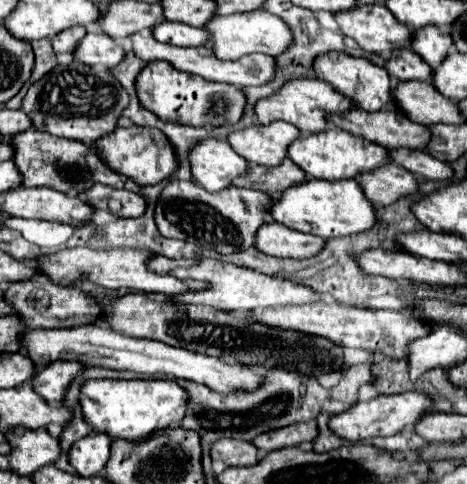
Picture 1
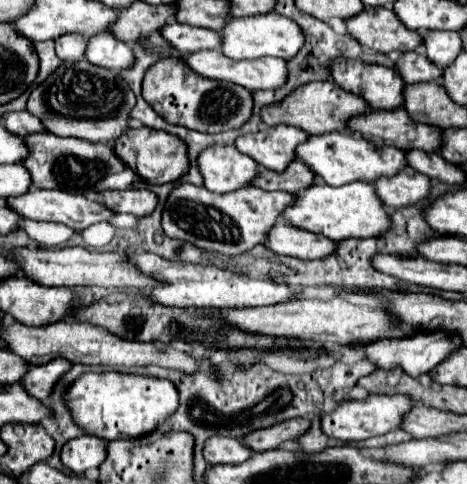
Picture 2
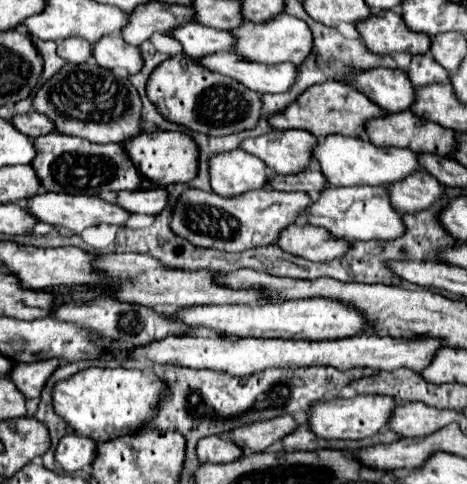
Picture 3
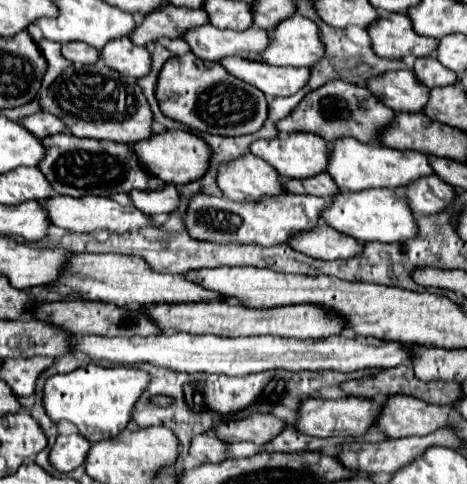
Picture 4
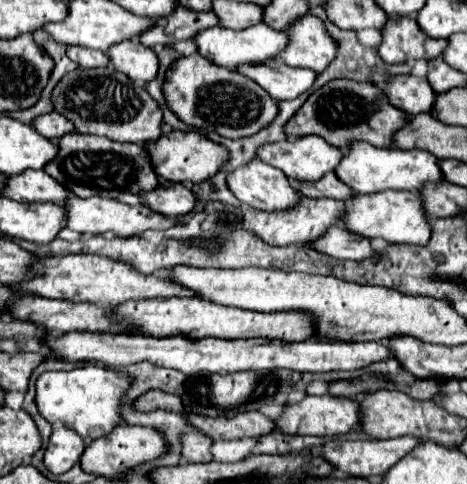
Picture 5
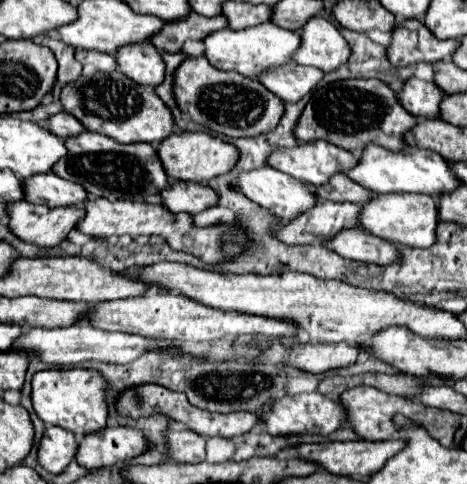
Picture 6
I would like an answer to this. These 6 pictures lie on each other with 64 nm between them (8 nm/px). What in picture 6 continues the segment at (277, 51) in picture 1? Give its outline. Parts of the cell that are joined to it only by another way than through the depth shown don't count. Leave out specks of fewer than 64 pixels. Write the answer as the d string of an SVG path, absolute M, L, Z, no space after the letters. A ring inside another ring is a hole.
M322 16L310 18L300 30L302 44L294 54L294 62L320 68L322 72L334 72L340 64L348 62L352 54L338 26Z

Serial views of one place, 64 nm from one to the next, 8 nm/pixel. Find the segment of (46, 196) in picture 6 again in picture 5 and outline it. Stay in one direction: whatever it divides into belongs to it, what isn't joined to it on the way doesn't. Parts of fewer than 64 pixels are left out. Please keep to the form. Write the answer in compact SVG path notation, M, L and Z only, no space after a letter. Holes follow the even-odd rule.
M26 170L20 176L10 176L4 196L18 202L52 202L62 206L64 200L72 198L72 192L66 192L44 170Z

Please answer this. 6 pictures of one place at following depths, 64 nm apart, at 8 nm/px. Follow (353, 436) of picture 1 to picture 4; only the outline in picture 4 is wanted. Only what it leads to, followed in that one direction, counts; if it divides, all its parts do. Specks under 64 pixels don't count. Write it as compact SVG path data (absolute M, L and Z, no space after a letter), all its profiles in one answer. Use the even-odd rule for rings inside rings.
M306 398L298 406L298 420L294 428L308 436L328 438L328 436L362 436L372 422L376 420L378 404L374 400L366 398L336 398L336 400L324 400L324 398Z

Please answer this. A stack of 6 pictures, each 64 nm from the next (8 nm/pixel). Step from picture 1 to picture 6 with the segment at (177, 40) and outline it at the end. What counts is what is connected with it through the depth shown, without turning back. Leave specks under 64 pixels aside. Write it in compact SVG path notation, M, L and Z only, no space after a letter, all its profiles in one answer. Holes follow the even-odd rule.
M264 22L246 30L218 30L210 36L204 38L204 46L206 46L206 58L220 70L234 70L240 72L242 76L248 78L258 78L262 72L268 72L272 68L278 68L286 62L292 60L294 52L298 52L300 48L300 34L280 28L276 24Z

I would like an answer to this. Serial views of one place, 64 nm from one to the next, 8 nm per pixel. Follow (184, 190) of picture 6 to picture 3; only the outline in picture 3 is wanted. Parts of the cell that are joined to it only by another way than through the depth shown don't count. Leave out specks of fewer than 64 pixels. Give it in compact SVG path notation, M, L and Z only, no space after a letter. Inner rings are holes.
M166 188L152 190L122 190L118 192L118 204L134 214L160 214L168 204Z

